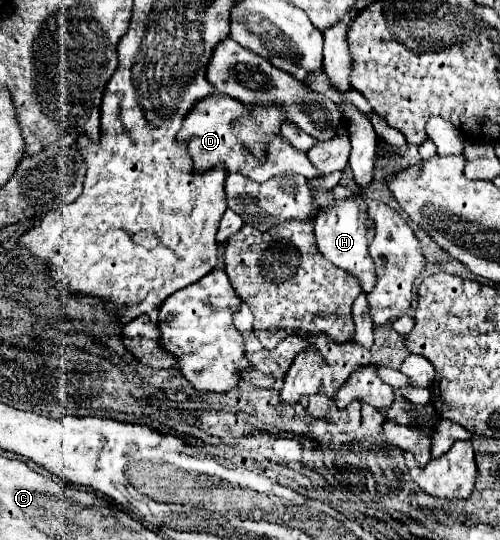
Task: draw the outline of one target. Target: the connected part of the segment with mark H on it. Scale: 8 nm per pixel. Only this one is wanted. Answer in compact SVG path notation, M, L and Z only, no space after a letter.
M354 197L348 201L336 201L330 207L322 209L314 221L314 235L316 235L316 245L318 251L332 261L334 265L346 269L352 273L358 283L362 293L370 293L372 287L376 285L376 273L374 273L374 261L368 255L368 229L364 221L368 219L366 215L366 201L364 197Z

